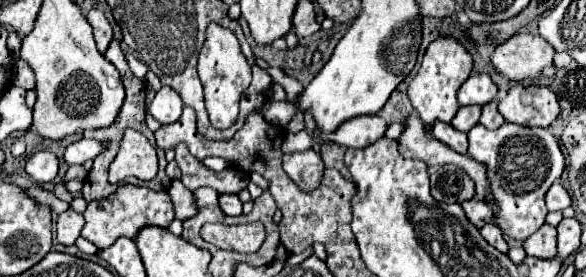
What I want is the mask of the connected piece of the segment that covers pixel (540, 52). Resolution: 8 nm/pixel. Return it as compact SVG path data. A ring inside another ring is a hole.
M517 32L495 48L491 62L509 80L521 82L525 78L537 78L543 68L553 66L553 56L553 46L539 34Z

